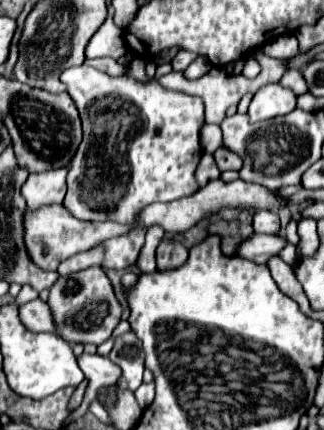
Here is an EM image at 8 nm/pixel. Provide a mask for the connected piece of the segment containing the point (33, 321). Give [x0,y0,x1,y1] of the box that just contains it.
[19,300,57,332]

